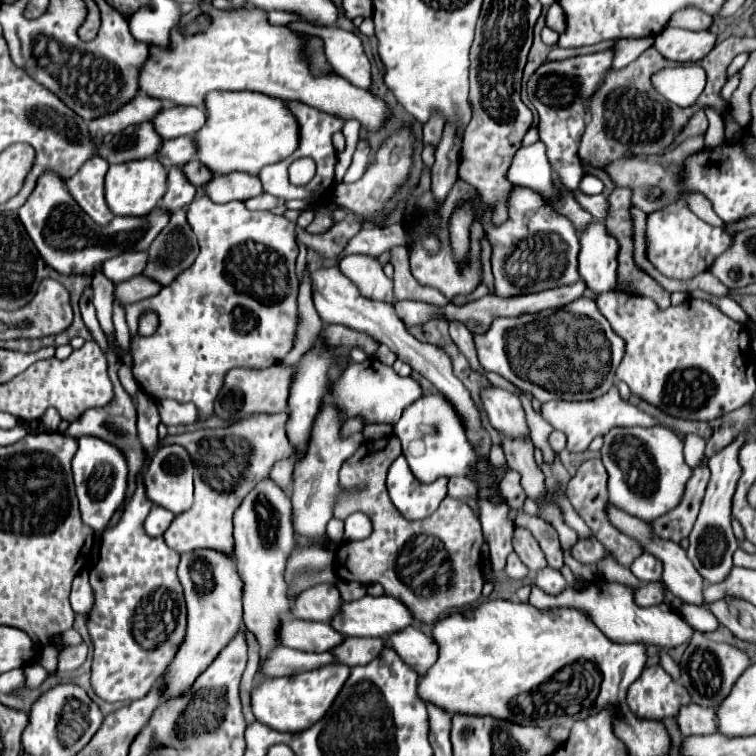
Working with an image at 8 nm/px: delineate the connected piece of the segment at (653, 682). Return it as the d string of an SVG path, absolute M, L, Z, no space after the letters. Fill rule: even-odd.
M660 665L646 667L626 695L628 707L644 719L674 717L682 705L690 703L690 695Z

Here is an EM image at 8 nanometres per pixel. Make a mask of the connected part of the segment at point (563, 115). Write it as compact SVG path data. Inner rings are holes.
M602 51L594 55L570 57L564 61L546 61L534 75L528 79L528 99L538 111L538 137L546 145L550 165L562 179L568 189L578 189L578 183L584 175L578 159L578 145L584 133L584 115L586 99L602 83L606 69L612 65L612 51Z

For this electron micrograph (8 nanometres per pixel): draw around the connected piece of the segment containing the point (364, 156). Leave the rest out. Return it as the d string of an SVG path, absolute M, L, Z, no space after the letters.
M358 139L352 165L346 171L343 182L354 183L354 181L358 181L358 177L362 177L364 169L368 167L368 163L370 163L370 143L368 143L368 139Z

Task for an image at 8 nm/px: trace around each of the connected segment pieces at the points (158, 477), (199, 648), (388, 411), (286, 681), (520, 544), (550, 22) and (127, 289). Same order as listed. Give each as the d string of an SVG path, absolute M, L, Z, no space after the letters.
M170 445L170 447L162 447L156 451L156 455L152 457L146 473L144 473L144 489L146 489L146 497L154 503L160 505L172 513L184 513L192 507L192 499L194 499L194 485L192 485L192 473L194 473L194 465L186 453L184 447L180 445Z
M196 549L190 553L182 553L178 565L178 579L184 587L188 631L164 679L166 699L182 695L242 627L242 579L238 575L234 555L218 553L214 549Z
M370 357L364 363L350 363L340 379L334 383L334 407L338 409L342 423L350 417L360 417L364 425L388 423L394 425L402 411L412 405L422 395L420 385L412 377L400 377L392 367L382 365L378 359Z
M334 663L334 665L322 665L322 669L298 673L294 677L264 679L258 685L254 685L254 689L250 693L252 713L260 723L264 723L276 731L298 733L302 729L308 729L318 719L324 717L324 713L332 705L334 697L340 693L344 681L348 679L348 675L350 675L348 665Z
M526 529L514 531L514 551L520 557L520 561L530 569L530 573L536 573L546 567L544 553L542 553L538 541L530 535L530 531L526 531Z
M554 3L545 16L545 24L550 29L554 29L554 31L558 31L558 33L562 33L564 31L564 13L562 13L562 9L560 9L560 5L558 3Z
M132 277L120 285L114 287L114 301L118 301L120 305L130 305L142 299L148 299L152 295L156 295L160 291L160 285L148 277Z

